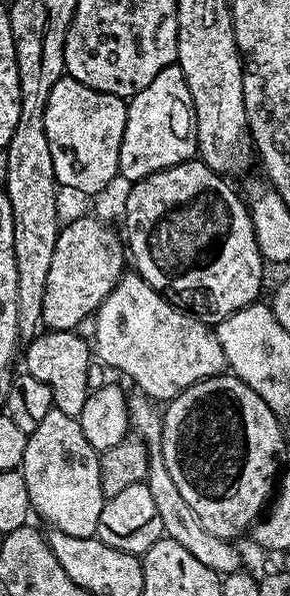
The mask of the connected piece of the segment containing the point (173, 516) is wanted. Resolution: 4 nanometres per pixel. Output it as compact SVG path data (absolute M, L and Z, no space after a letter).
M133 393L129 395L129 426L136 434L140 435L149 450L149 472L145 482L151 489L151 498L154 499L159 517L163 520L165 535L179 541L179 545L183 545L183 549L187 549L187 553L194 555L200 563L207 565L207 569L211 569L216 575L223 576L242 570L243 563L241 563L241 551L237 548L238 544L228 539L215 537L215 533L207 533L207 529L203 529L203 521L199 521L199 517L195 517L195 509L191 509L191 505L187 505L187 500L180 495L171 473L167 473L167 465L161 456L161 420L163 415L159 407L157 411L157 407L158 404L145 394Z

